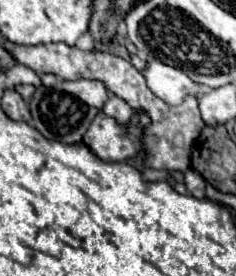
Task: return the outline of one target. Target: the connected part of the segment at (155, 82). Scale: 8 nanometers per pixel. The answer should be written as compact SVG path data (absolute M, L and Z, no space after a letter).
M148 60L148 68L144 70L144 78L148 88L166 104L180 104L186 96L198 96L200 84L188 78L182 70L166 66L158 60Z

